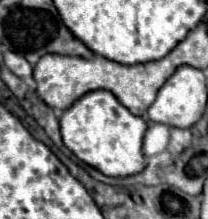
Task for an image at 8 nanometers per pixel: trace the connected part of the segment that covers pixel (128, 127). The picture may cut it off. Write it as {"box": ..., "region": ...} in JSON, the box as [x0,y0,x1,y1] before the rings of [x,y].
{"box":[61,91,147,177],"region":[[[89,91],[85,93],[81,99],[77,99],[69,109],[63,111],[61,119],[61,137],[63,137],[63,143],[67,145],[67,149],[73,151],[73,155],[95,167],[97,171],[101,171],[103,175],[109,175],[109,177],[129,177],[129,175],[135,175],[139,171],[143,171],[145,167],[145,157],[143,157],[143,151],[141,151],[141,141],[143,141],[143,135],[145,135],[145,129],[147,129],[147,123],[143,117],[137,117],[133,113],[129,113],[117,99],[111,91]]]}

